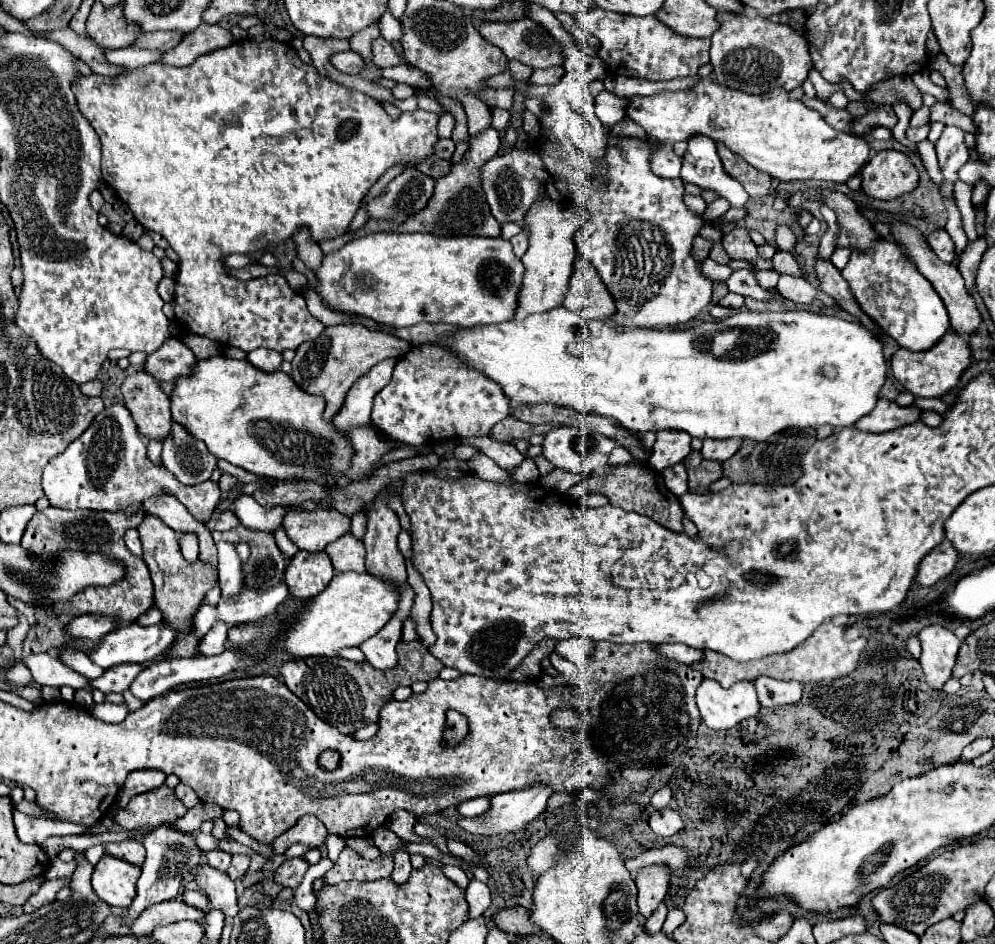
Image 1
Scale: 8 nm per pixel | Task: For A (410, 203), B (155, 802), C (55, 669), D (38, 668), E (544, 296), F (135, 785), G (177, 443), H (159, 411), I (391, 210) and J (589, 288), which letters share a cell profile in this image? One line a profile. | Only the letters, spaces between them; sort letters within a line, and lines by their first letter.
A I
B
C D
E
F
G
H
J

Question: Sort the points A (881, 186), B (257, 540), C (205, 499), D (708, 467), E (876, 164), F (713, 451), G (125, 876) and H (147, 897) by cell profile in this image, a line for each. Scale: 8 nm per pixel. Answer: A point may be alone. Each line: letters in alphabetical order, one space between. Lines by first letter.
A E
B
C
D
F
G
H

